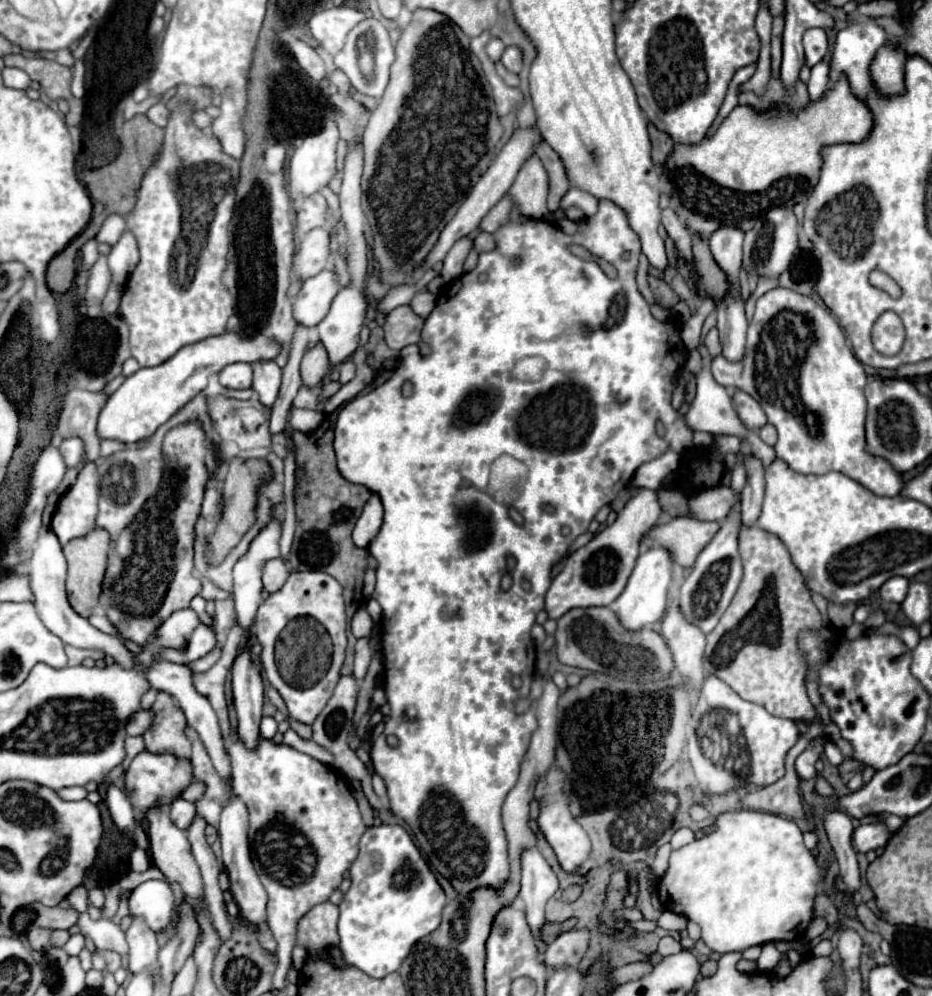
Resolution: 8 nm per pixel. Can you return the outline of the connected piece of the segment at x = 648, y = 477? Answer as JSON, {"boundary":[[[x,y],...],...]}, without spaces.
{"boundary":[[[666,451],[662,457],[656,457],[644,465],[640,465],[636,475],[632,477],[632,485],[656,489],[656,487],[660,487],[660,483],[656,483],[656,481],[660,481],[666,473],[676,471],[676,467],[678,467],[678,455],[674,451]]]}

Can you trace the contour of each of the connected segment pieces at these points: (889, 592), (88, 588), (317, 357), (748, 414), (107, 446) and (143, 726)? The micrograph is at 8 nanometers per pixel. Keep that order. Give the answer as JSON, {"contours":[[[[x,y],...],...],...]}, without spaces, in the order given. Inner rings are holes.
{"contours":[[[[892,577],[880,587],[880,599],[884,603],[902,603],[904,595],[908,593],[910,581],[906,577]]],[[[100,527],[64,545],[64,553],[68,559],[68,579],[66,579],[68,601],[72,603],[72,609],[84,617],[90,617],[92,609],[96,607],[96,599],[100,595],[100,583],[104,577],[104,567],[108,561],[108,551],[110,551],[110,535],[106,529]]],[[[316,343],[312,349],[308,349],[302,357],[302,383],[306,387],[314,387],[322,383],[322,377],[328,373],[330,361],[328,361],[328,351],[324,349],[322,343]]],[[[732,389],[732,401],[734,401],[734,407],[736,407],[736,413],[738,413],[740,421],[748,429],[758,431],[760,427],[766,425],[766,415],[764,415],[762,407],[748,393],[744,393],[740,389]]],[[[104,441],[102,445],[100,445],[100,457],[108,457],[108,455],[112,455],[112,453],[116,453],[118,449],[122,449],[122,447],[140,447],[142,443],[134,443],[134,445],[124,445],[124,443],[116,443],[116,441]]],[[[136,711],[126,725],[126,733],[128,735],[142,735],[150,727],[150,719],[152,719],[150,711]]]]}

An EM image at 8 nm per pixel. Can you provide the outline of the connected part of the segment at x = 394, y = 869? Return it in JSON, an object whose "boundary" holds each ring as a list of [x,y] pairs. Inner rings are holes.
{"boundary":[[[402,825],[366,827],[360,839],[360,853],[350,867],[350,881],[352,885],[339,905],[340,951],[350,965],[358,967],[366,975],[378,979],[386,977],[388,973],[400,969],[402,961],[406,959],[406,955],[410,953],[412,945],[418,939],[432,933],[440,925],[442,909],[446,905],[446,895]]]}

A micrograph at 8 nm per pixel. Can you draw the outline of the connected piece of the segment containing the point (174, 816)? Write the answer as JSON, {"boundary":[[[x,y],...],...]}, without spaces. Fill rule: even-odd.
{"boundary":[[[178,797],[176,801],[172,801],[170,819],[172,819],[172,823],[174,823],[176,827],[180,827],[180,829],[186,831],[186,829],[192,825],[196,813],[198,813],[198,811],[196,811],[196,805],[194,805],[194,803],[190,803],[190,801],[182,799],[182,797]]]}

